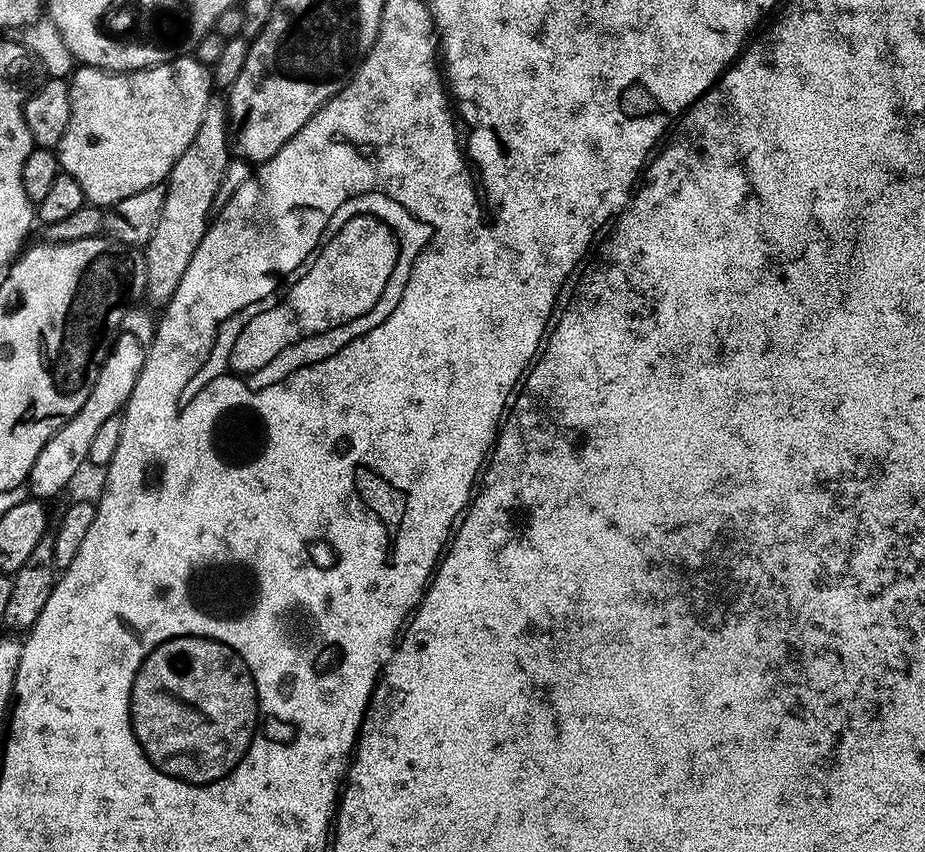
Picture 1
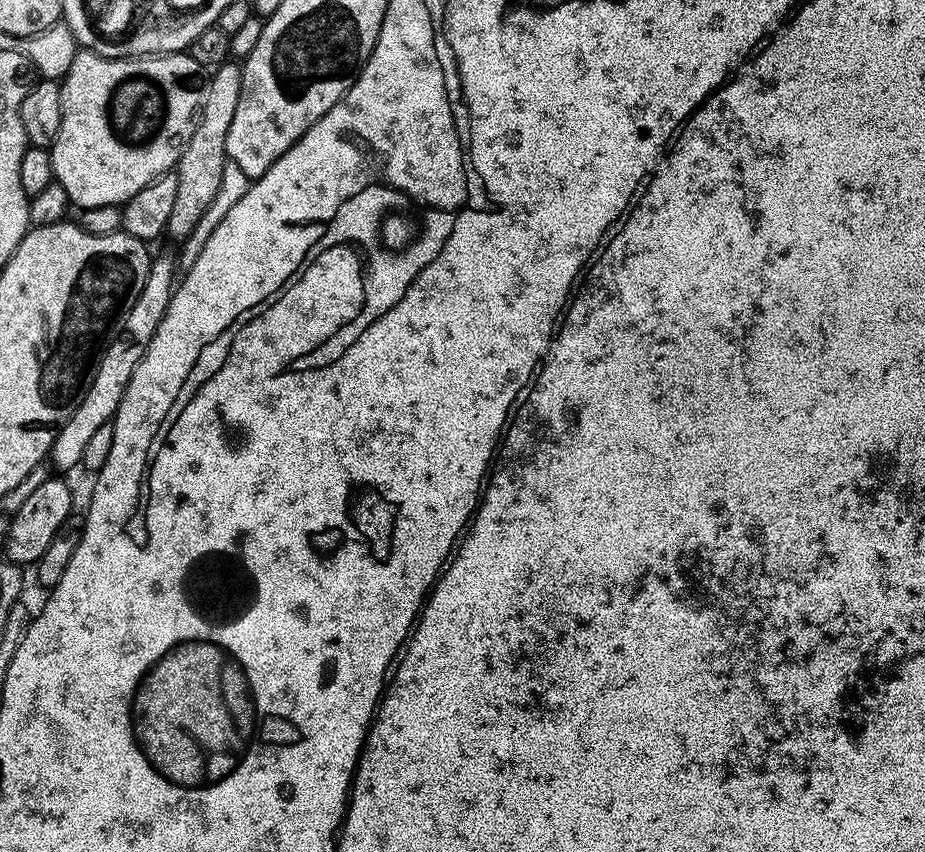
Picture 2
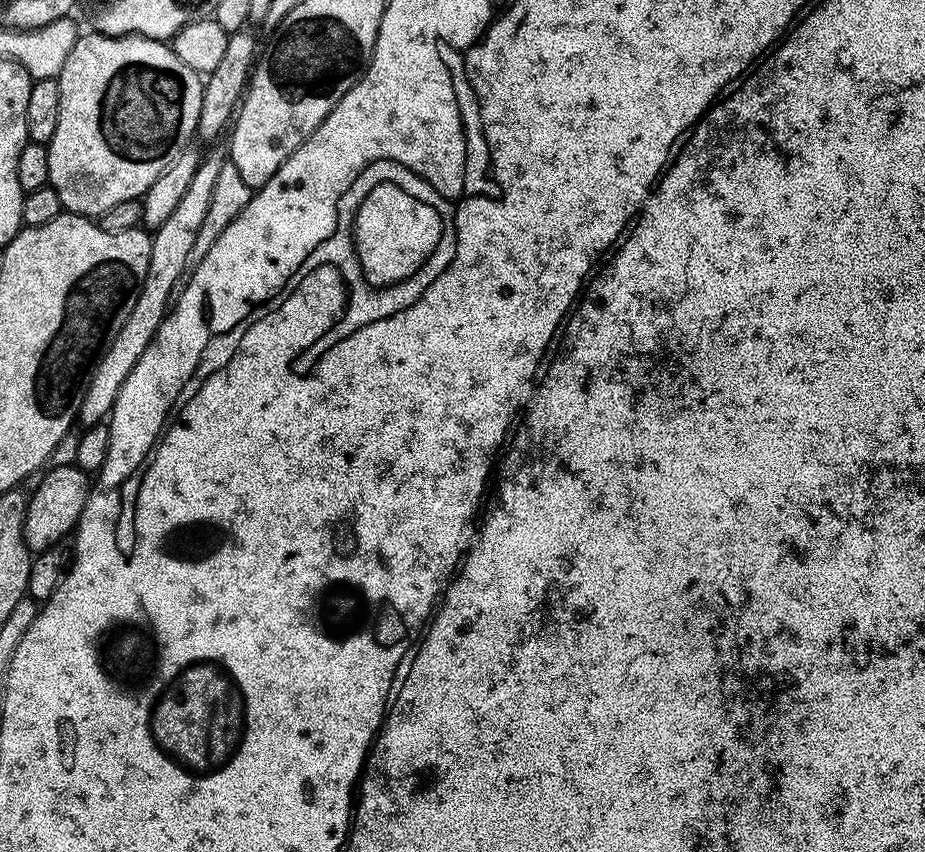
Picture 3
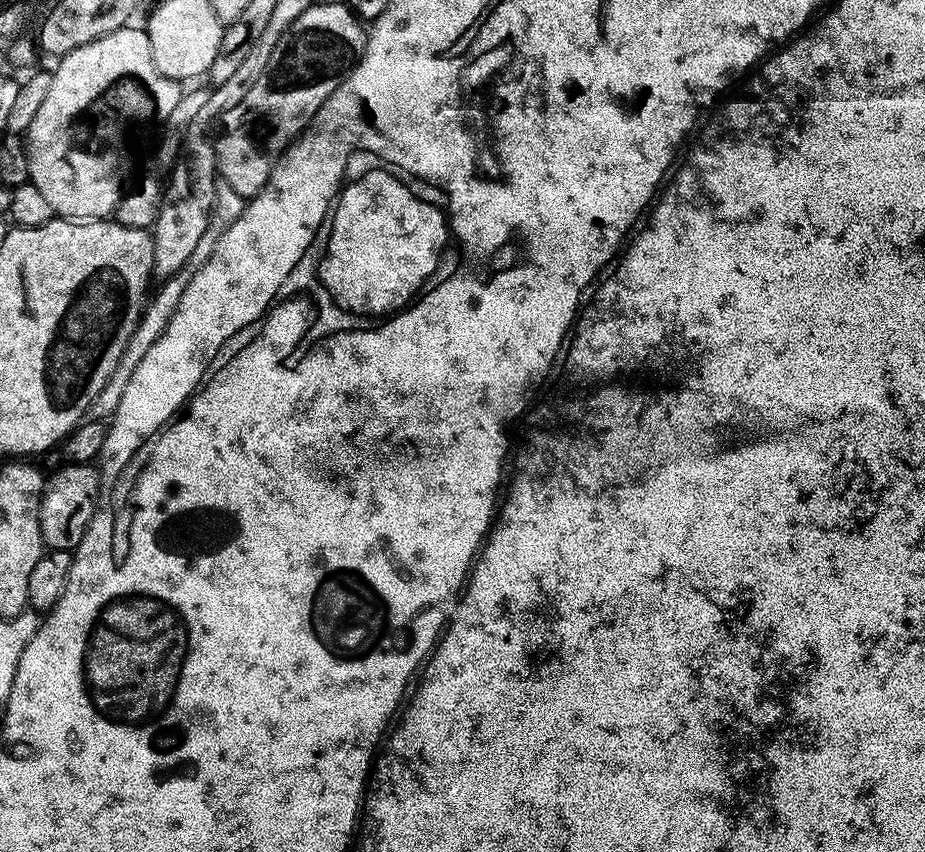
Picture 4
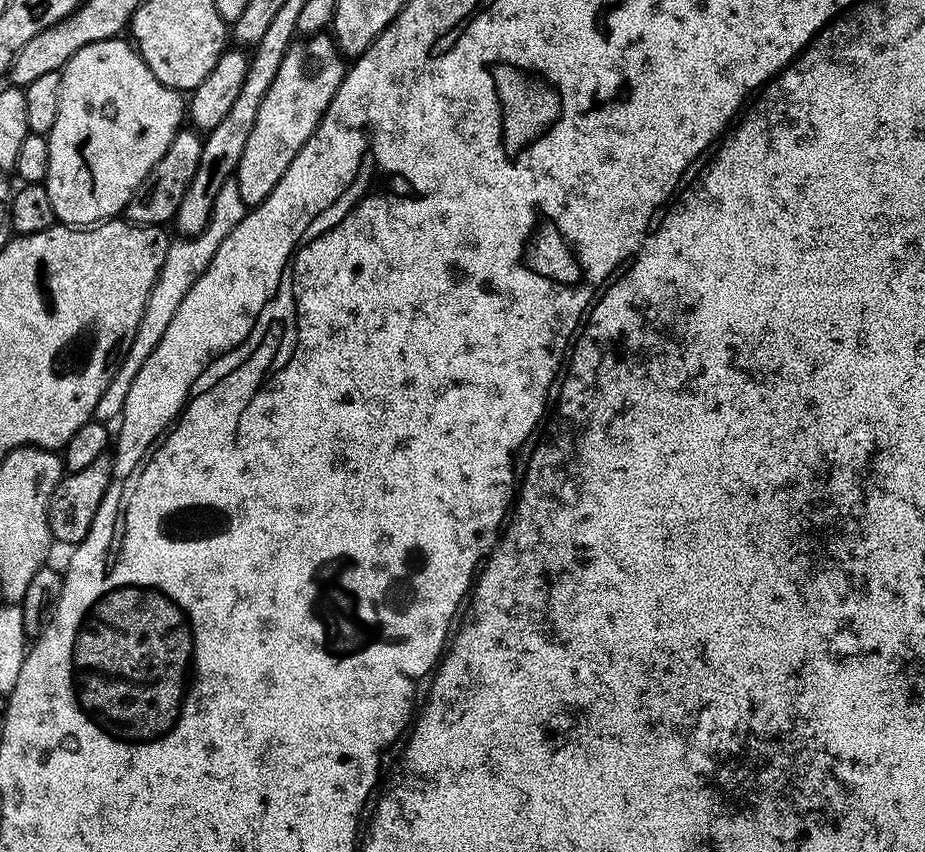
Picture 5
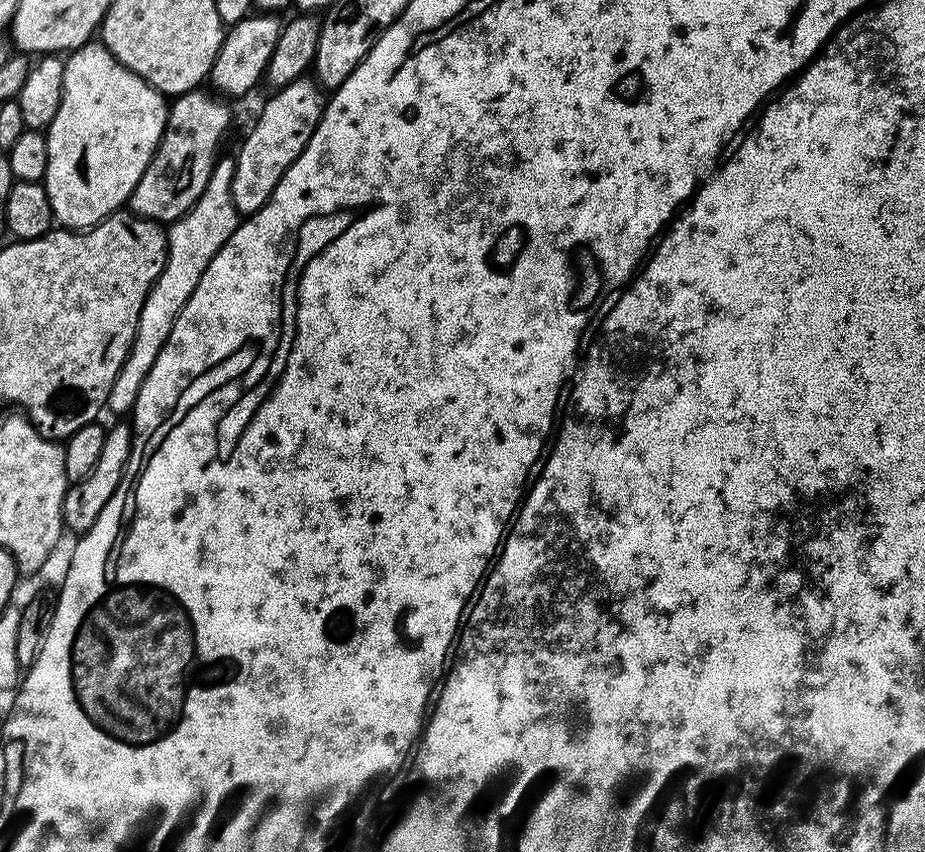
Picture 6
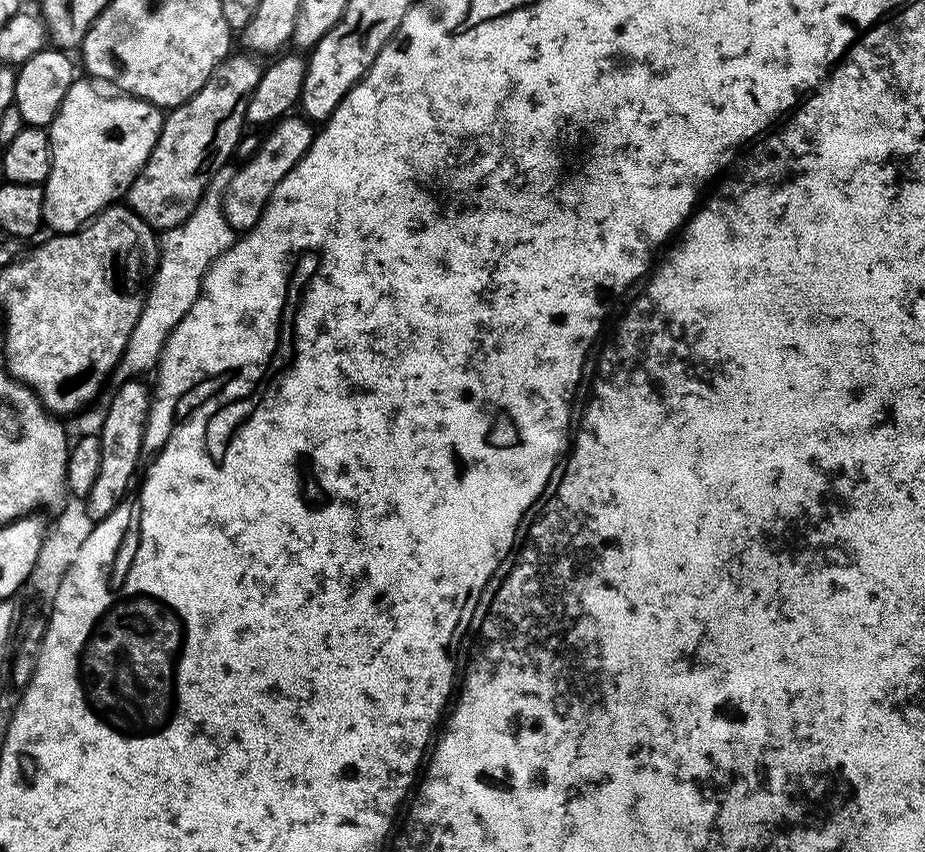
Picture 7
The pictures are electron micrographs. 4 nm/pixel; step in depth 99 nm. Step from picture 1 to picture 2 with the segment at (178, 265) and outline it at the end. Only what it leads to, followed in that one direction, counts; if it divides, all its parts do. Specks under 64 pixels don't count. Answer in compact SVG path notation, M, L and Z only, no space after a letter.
M225 62L207 77L204 100L200 104L192 136L188 139L184 153L180 155L180 161L177 162L174 169L178 180L178 192L175 197L174 210L171 211L167 235L173 236L176 242L183 242L192 233L194 226L198 226L198 218L206 214L206 206L214 202L214 194L218 194L218 186L222 186L222 170L230 163L226 154L226 134L230 134L230 122L234 122L234 110L238 110L238 94L242 90L243 73L244 69L239 63Z

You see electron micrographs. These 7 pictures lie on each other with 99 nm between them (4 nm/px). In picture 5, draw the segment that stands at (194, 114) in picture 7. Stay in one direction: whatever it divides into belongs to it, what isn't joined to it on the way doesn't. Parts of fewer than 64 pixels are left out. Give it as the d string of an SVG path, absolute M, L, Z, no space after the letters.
M181 130L176 133L166 154L154 162L150 174L142 178L138 190L128 199L123 215L133 224L141 226L164 226L175 217L182 198L186 198L186 190L190 190L190 182L194 182L194 174L198 170L198 158L202 158L204 145L201 133L195 130Z

